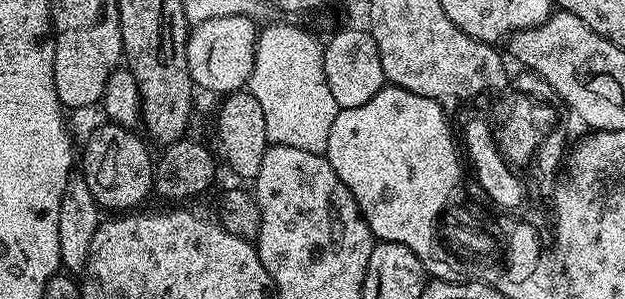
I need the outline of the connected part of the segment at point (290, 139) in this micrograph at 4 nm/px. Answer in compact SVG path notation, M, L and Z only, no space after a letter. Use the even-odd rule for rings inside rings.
M269 25L258 32L255 63L247 89L259 99L259 107L263 107L263 120L267 122L272 144L324 154L331 123L335 123L339 111L335 95L327 87L324 58L322 42L297 25Z

